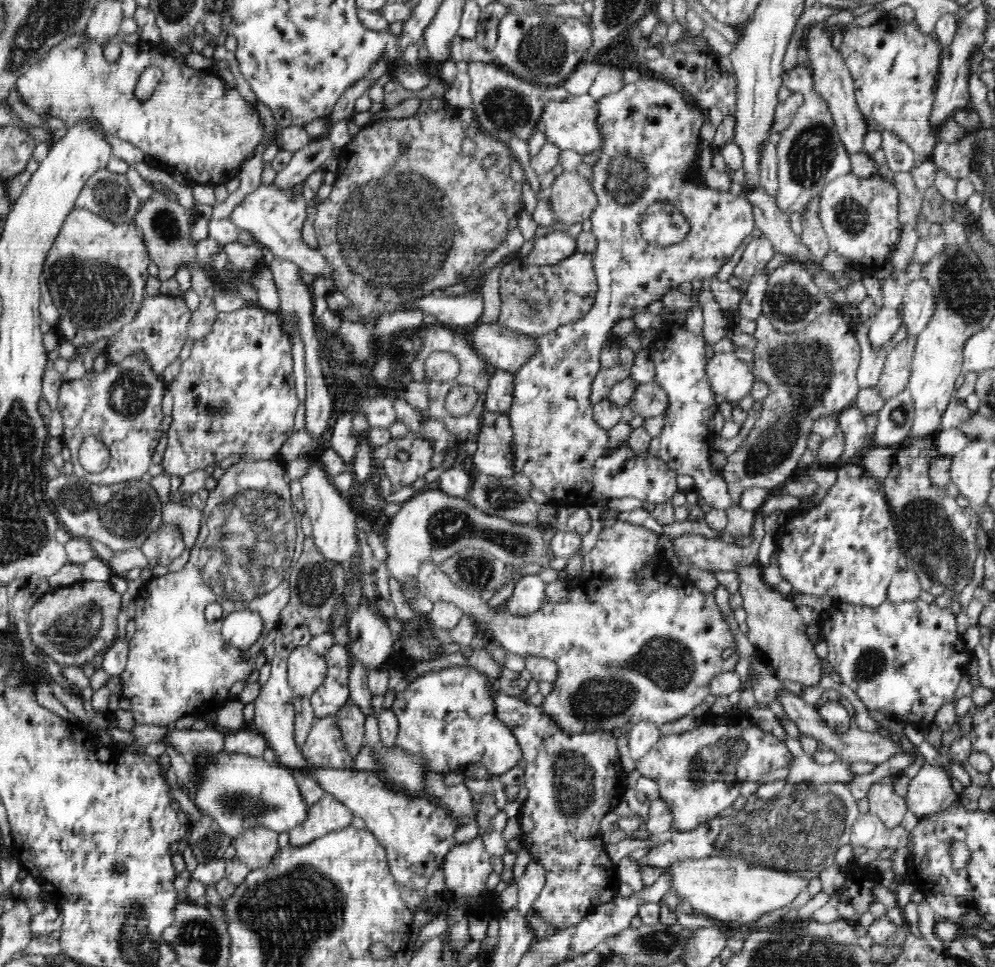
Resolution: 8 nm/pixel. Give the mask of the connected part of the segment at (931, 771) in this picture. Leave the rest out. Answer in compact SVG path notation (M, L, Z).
M934 765L922 767L907 787L907 810L919 818L946 810L959 800L959 794L954 791L950 780L951 776L944 768Z

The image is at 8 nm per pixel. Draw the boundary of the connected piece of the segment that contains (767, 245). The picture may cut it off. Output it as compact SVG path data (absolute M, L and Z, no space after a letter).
M764 236L753 238L746 246L733 275L741 282L749 280L757 271L764 269L775 254L773 244Z

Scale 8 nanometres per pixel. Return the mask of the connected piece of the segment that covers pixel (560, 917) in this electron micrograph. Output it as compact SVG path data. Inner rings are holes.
M502 688L498 691L490 692L490 697L493 698L494 706L496 706L497 718L514 733L517 738L518 744L520 745L524 760L526 760L525 770L525 786L528 788L528 797L523 802L523 805L518 805L514 810L522 828L522 833L519 836L520 843L524 849L528 850L531 854L531 858L536 862L539 862L545 870L545 885L542 887L540 894L534 900L532 904L532 912L538 913L540 918L548 921L559 929L570 928L570 926L576 926L580 920L584 920L586 915L589 915L593 910L606 902L612 901L617 896L617 889L619 887L619 871L617 866L612 863L612 860L608 857L608 853L605 851L605 844L602 842L603 836L600 830L600 820L608 812L612 812L620 802L624 792L626 792L628 784L626 778L628 773L623 770L620 755L618 754L618 748L616 747L616 737L612 735L611 731L592 731L589 733L564 733L562 729L558 729L557 725L552 722L552 718L548 714L545 714L543 710L538 706L532 706L527 704L514 696L508 696L504 694Z

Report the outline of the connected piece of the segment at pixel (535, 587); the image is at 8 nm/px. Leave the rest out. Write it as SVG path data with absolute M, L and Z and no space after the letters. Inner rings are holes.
M528 575L520 578L520 580L516 582L512 596L504 602L503 607L498 608L503 608L503 610L508 611L512 616L524 617L538 612L545 601L547 601L546 584L542 581L539 575Z

